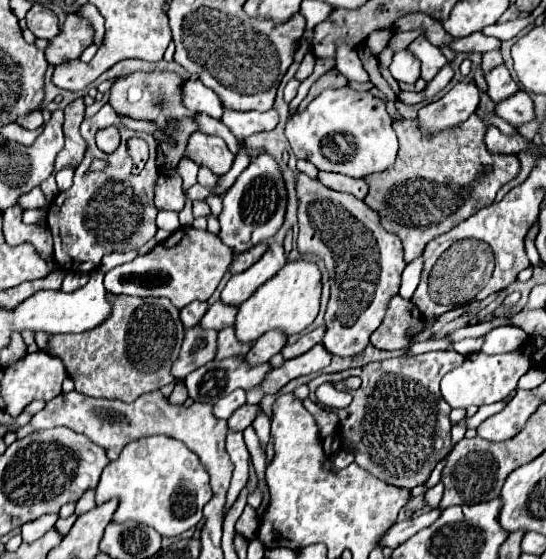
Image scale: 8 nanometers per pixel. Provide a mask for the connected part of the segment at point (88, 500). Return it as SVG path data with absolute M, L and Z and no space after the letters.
M88 489L88 491L78 499L78 503L76 503L76 513L82 515L82 513L90 511L94 505L96 505L96 503L94 503L94 489L92 489L92 491Z

